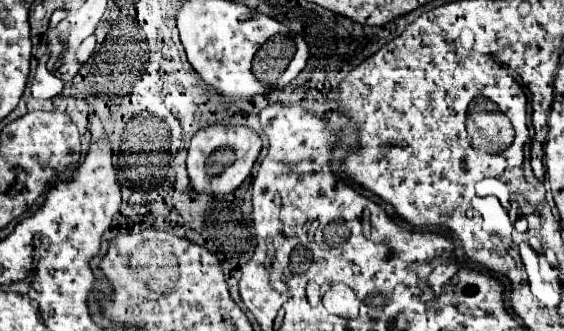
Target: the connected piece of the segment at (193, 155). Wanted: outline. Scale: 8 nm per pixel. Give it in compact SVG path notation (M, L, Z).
M209 125L191 137L187 155L187 171L197 193L225 195L235 191L249 175L261 151L261 137L257 131L243 125Z

